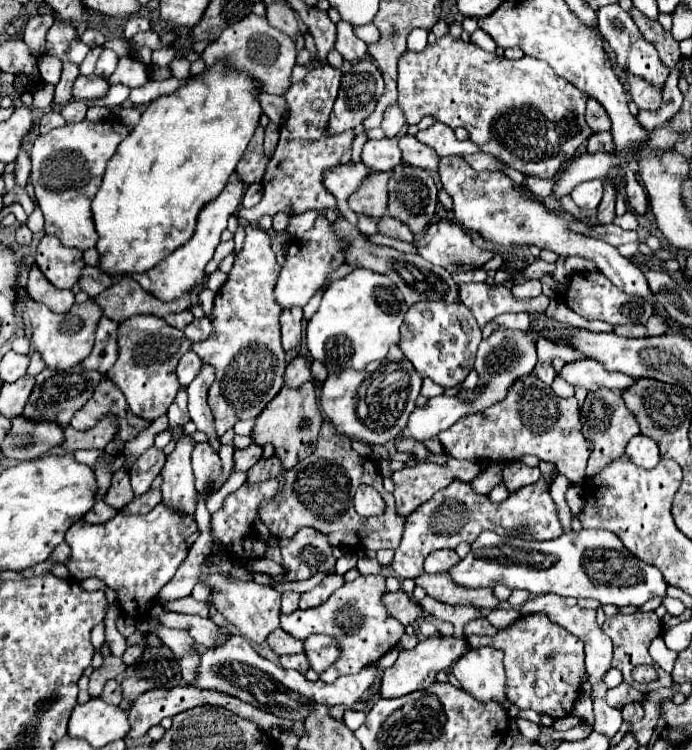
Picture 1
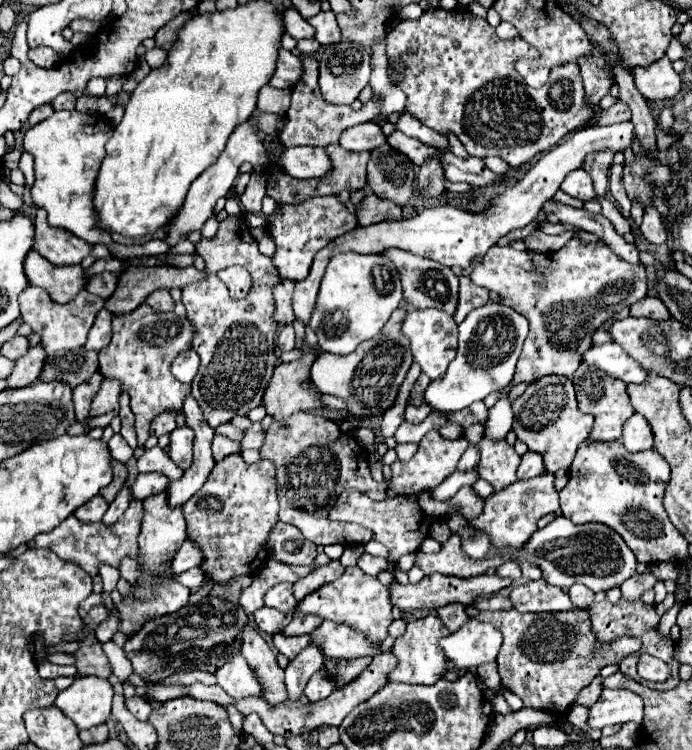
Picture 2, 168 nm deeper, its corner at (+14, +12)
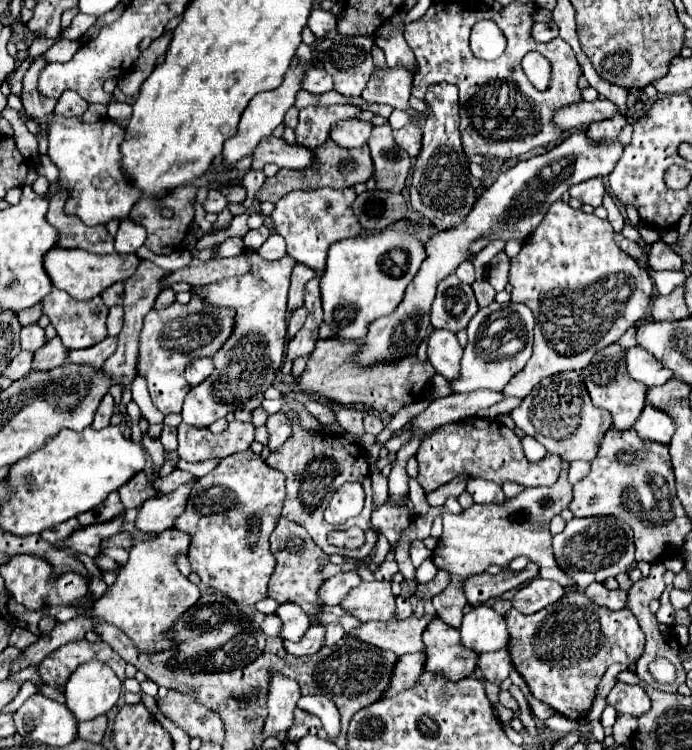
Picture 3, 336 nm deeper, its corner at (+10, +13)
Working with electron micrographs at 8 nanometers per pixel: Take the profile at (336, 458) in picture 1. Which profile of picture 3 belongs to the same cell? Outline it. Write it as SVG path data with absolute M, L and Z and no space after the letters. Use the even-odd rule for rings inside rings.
M288 412L288 418L292 420L292 426L294 426L294 434L290 440L286 440L282 444L282 448L274 450L268 458L266 458L266 464L274 470L280 470L284 472L286 476L286 502L284 502L284 510L282 510L282 516L304 526L308 530L308 534L312 536L312 540L320 546L322 552L326 554L340 554L340 556L350 556L350 558L366 558L376 540L378 535L371 529L367 532L364 546L360 550L344 550L344 548L336 548L336 546L328 546L326 542L326 534L330 532L330 524L326 524L324 520L324 508L326 504L330 502L334 490L348 482L348 480L356 480L360 482L365 492L365 504L363 511L365 514L359 514L356 517L350 518L345 528L357 525L360 528L367 528L369 523L369 515L371 518L371 511L373 510L372 499L372 481L370 478L370 470L368 470L368 460L366 460L366 452L356 446L356 444L350 444L346 438L338 438L338 436L328 436L328 434L308 434L300 428L298 424L298 416L296 412Z

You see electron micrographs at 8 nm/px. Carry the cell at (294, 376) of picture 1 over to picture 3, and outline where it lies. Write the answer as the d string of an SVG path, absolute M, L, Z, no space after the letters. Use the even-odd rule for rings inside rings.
M298 308L294 314L292 314L292 318L290 318L290 324L288 324L288 336L290 338L294 338L294 334L302 328L302 324L304 324L304 320L306 320L306 308Z

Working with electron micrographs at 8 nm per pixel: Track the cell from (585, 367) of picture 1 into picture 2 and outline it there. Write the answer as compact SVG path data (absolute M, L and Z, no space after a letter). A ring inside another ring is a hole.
M616 343L590 347L582 355L582 363L592 365L616 379L622 379L624 383L642 383L648 377L648 373Z

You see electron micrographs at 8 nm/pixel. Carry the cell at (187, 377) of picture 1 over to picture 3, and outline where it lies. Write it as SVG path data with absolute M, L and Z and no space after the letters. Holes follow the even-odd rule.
M212 358L192 360L192 364L188 364L188 368L186 368L186 380L188 380L190 386L198 386L198 384L204 382L212 372L214 372Z

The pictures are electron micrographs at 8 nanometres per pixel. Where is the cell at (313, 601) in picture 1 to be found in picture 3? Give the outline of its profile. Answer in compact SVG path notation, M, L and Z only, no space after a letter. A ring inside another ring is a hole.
M344 572L334 578L328 578L320 588L320 600L324 600L324 604L340 604L344 596L348 596L348 592L360 582L362 580L356 572Z

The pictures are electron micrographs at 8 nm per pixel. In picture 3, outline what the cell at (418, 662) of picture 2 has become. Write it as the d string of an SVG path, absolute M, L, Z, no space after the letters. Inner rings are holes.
M438 616L424 630L424 652L428 656L426 670L442 674L456 682L474 674L478 666L478 652L472 652L460 644L460 632L444 624Z

